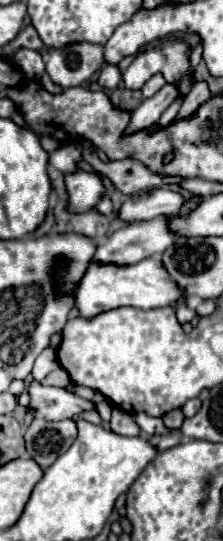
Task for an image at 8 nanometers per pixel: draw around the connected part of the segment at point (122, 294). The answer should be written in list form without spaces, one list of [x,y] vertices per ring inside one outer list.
[[[148,257],[146,261],[138,261],[138,265],[98,265],[98,261],[92,259],[84,277],[78,281],[78,287],[74,289],[74,307],[80,311],[80,317],[94,319],[96,315],[118,307],[166,307],[178,301],[180,297],[182,291],[168,277],[160,259]]]

